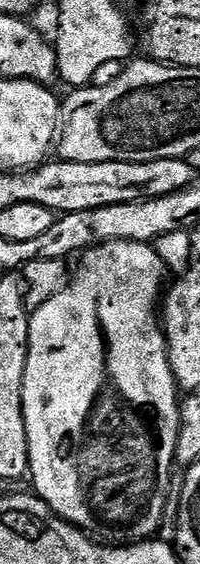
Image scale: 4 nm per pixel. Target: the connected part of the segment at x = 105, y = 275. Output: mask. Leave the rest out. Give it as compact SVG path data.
M109 241L108 243L101 243L98 247L92 247L82 252L81 260L82 259L83 264L80 265L79 272L77 272L76 275L74 272L73 278L68 282L67 287L61 289L61 293L57 293L49 301L45 301L45 305L34 308L29 315L31 324L29 325L29 341L27 342L27 364L25 365L25 373L23 374L23 416L25 417L27 444L29 445L29 461L31 462L29 479L35 482L35 487L33 487L34 494L46 501L54 511L58 512L63 519L72 523L74 527L79 527L81 530L88 533L97 533L100 540L110 540L110 542L115 545L131 545L136 541L151 541L158 536L155 534L158 533L159 526L162 525L163 518L167 515L167 502L171 499L171 474L177 471L175 450L179 444L179 424L181 422L181 391L179 387L176 386L171 362L167 356L167 337L161 326L160 316L157 314L157 304L160 302L161 292L165 287L163 278L169 274L169 268L167 262L155 252L152 244L138 243L137 241Z

